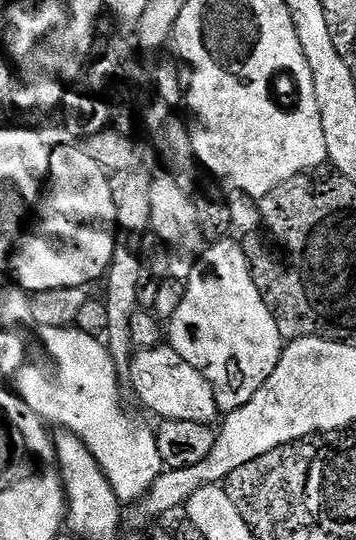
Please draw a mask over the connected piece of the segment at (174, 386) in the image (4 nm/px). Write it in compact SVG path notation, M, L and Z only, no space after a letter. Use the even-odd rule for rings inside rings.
M171 346L139 349L130 361L131 372L132 380L136 383L137 398L156 415L156 418L203 424L217 421L215 418L219 417L220 411L210 382L206 382L206 378L202 378L202 374L198 374L198 370L194 370L194 366L190 366L190 362L186 362L186 358L182 358L182 354L178 354Z

